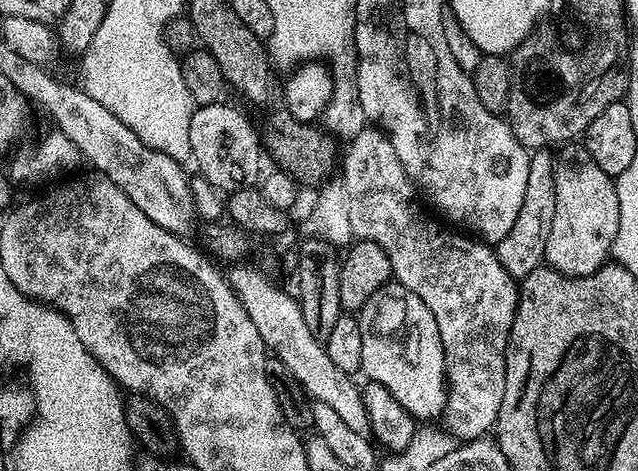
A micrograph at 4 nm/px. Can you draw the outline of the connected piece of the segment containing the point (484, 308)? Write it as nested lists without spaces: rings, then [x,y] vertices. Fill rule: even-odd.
[[[378,127],[361,129],[356,136],[349,138],[347,145],[350,146],[347,149],[345,146],[340,165],[340,173],[342,169],[346,176],[340,185],[344,190],[348,219],[352,222],[352,231],[357,240],[374,241],[384,249],[390,260],[393,280],[412,291],[412,295],[419,297],[424,307],[432,311],[432,319],[436,319],[440,343],[446,356],[444,429],[459,442],[477,441],[485,438],[497,423],[497,412],[504,394],[505,351],[517,311],[519,286],[515,278],[504,271],[497,252],[489,244],[461,232],[449,233],[432,218],[422,214],[421,207],[414,205],[416,186],[413,181],[402,181],[404,167],[400,161],[394,161],[396,147],[386,149],[388,140]]]

